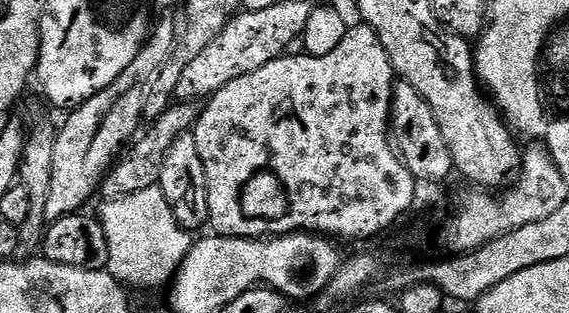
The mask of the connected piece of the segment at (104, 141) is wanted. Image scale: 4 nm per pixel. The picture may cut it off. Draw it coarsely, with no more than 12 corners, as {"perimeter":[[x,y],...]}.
{"perimeter":[[176,23],[66,115],[48,219],[80,213],[144,121]]}

